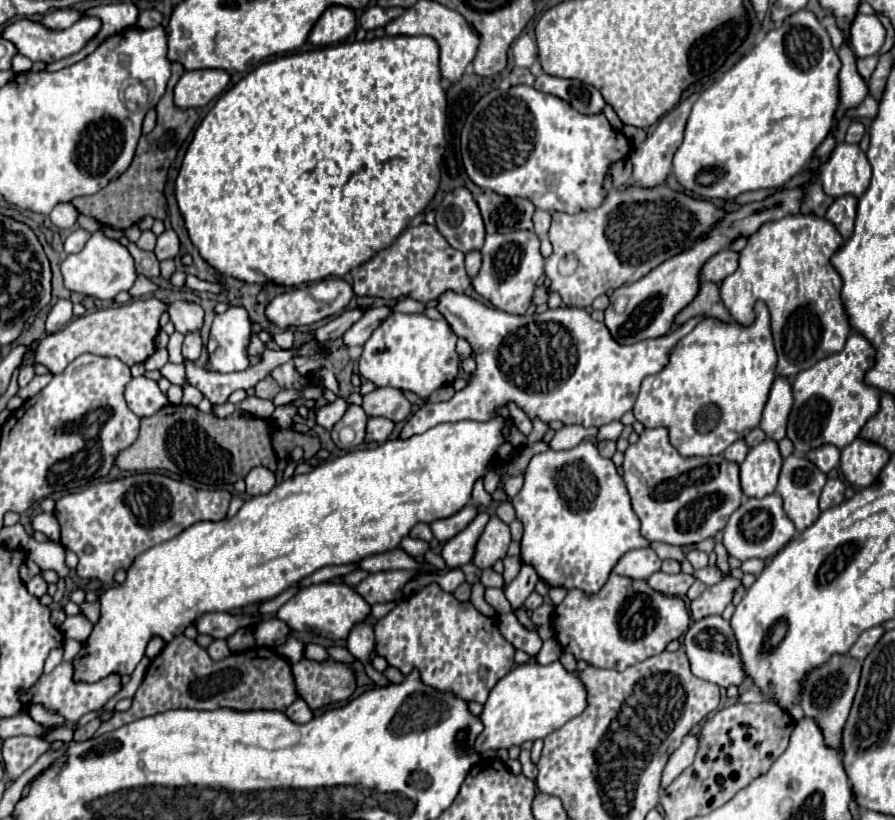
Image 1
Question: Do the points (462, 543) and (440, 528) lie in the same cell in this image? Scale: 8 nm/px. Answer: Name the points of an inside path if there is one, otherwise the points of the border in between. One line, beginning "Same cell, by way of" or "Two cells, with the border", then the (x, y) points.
Two cells, with the border (441, 544), (462, 532), (475, 519), (478, 512)

